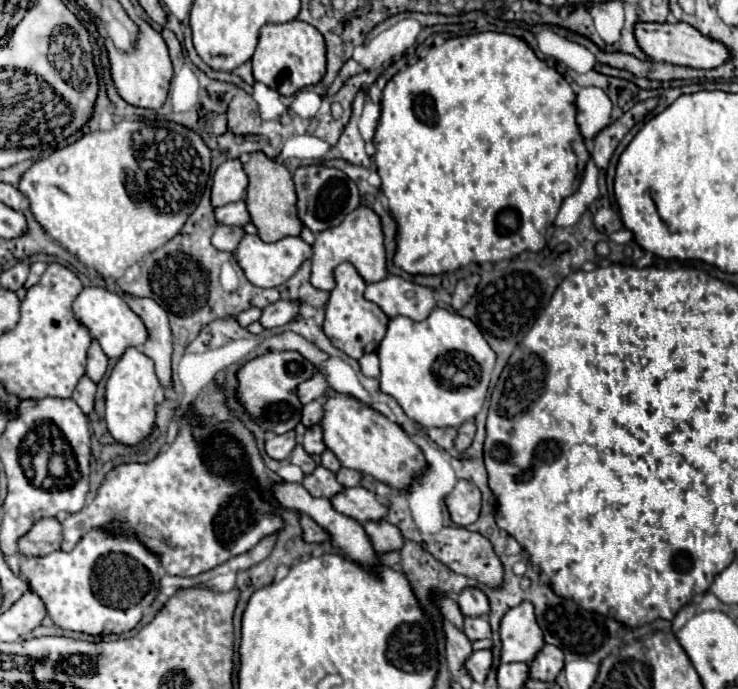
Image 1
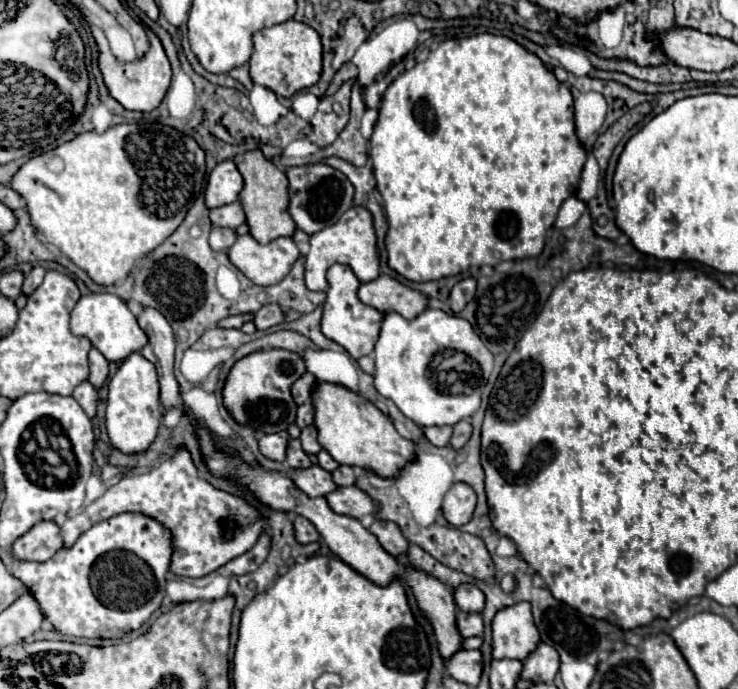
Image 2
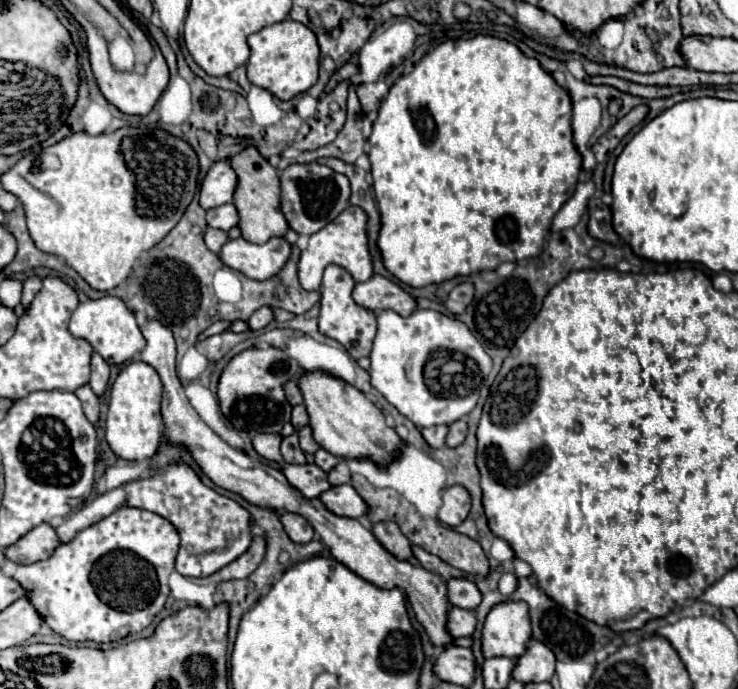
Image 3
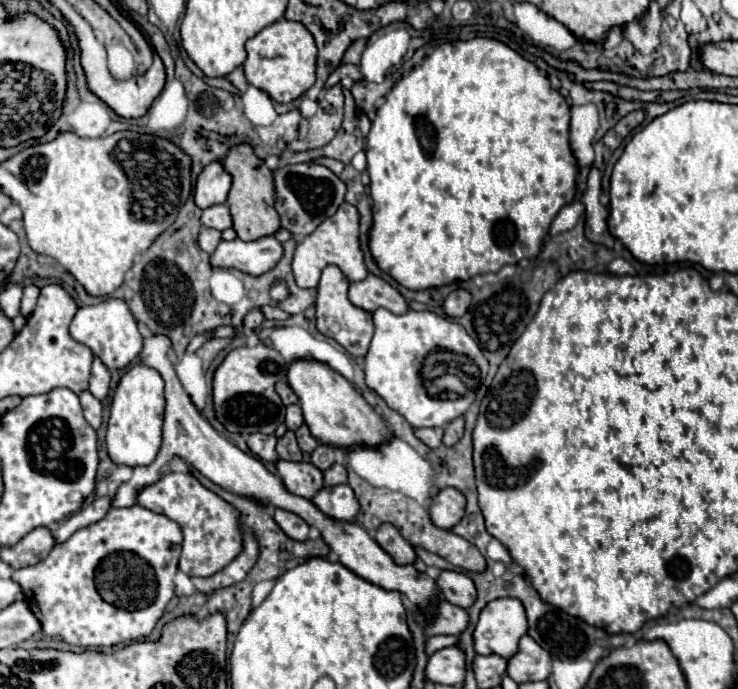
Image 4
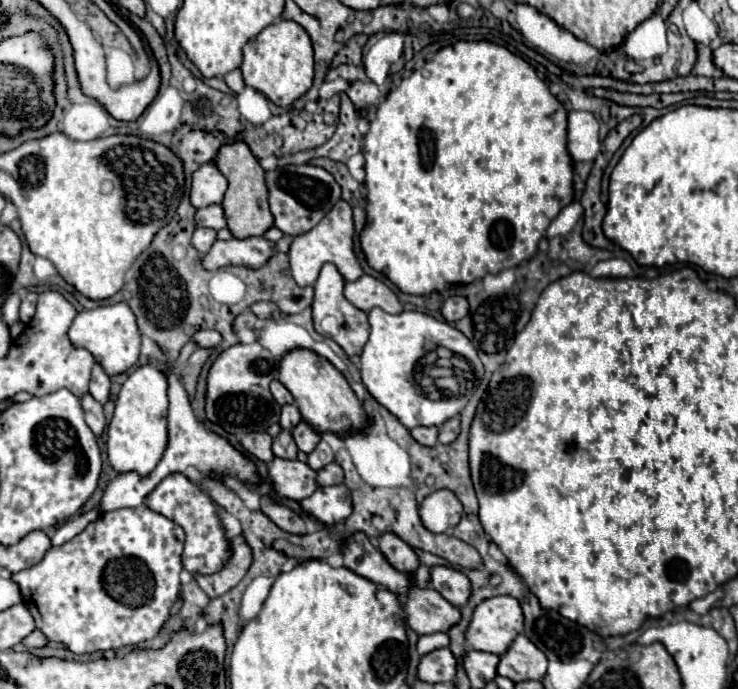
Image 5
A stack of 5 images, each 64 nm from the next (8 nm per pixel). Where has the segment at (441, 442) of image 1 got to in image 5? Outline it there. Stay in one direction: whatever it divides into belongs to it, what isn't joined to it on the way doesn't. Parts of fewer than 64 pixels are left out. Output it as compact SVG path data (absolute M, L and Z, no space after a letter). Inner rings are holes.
M432 426L432 428L414 428L410 432L412 432L412 438L418 440L422 446L434 446L438 442L438 428L436 426Z

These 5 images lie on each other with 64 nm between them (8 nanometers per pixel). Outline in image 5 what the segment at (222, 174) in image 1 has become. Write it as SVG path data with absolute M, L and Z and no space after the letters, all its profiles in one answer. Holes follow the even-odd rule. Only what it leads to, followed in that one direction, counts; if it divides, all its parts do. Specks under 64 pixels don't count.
M208 162L200 166L192 176L192 188L190 188L192 206L206 208L210 204L220 204L226 188L228 182L222 176L222 172L216 168L216 164Z

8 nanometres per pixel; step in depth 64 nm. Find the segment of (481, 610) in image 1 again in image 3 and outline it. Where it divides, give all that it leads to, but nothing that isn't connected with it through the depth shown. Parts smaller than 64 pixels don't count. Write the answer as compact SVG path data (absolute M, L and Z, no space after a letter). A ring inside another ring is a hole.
M452 578L448 580L446 586L448 586L448 598L452 606L464 608L464 610L476 610L478 604L482 602L482 596L476 584L466 578Z

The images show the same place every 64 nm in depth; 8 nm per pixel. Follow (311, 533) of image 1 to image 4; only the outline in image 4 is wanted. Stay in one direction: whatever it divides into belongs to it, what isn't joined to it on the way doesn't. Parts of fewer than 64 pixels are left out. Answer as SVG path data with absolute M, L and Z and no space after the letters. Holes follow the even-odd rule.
M278 508L278 510L274 510L274 520L276 520L276 524L286 532L286 536L290 536L292 540L298 540L298 542L308 540L308 530L310 530L310 526L308 526L300 516Z

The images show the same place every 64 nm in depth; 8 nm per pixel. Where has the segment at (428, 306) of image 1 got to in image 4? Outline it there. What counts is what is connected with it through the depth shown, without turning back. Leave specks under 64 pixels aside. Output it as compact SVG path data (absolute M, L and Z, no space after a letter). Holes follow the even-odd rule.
M370 274L368 278L360 280L360 282L352 282L350 284L350 302L374 312L376 308L386 308L394 314L406 314L408 312L408 302L406 298L394 288L390 286L386 280Z

